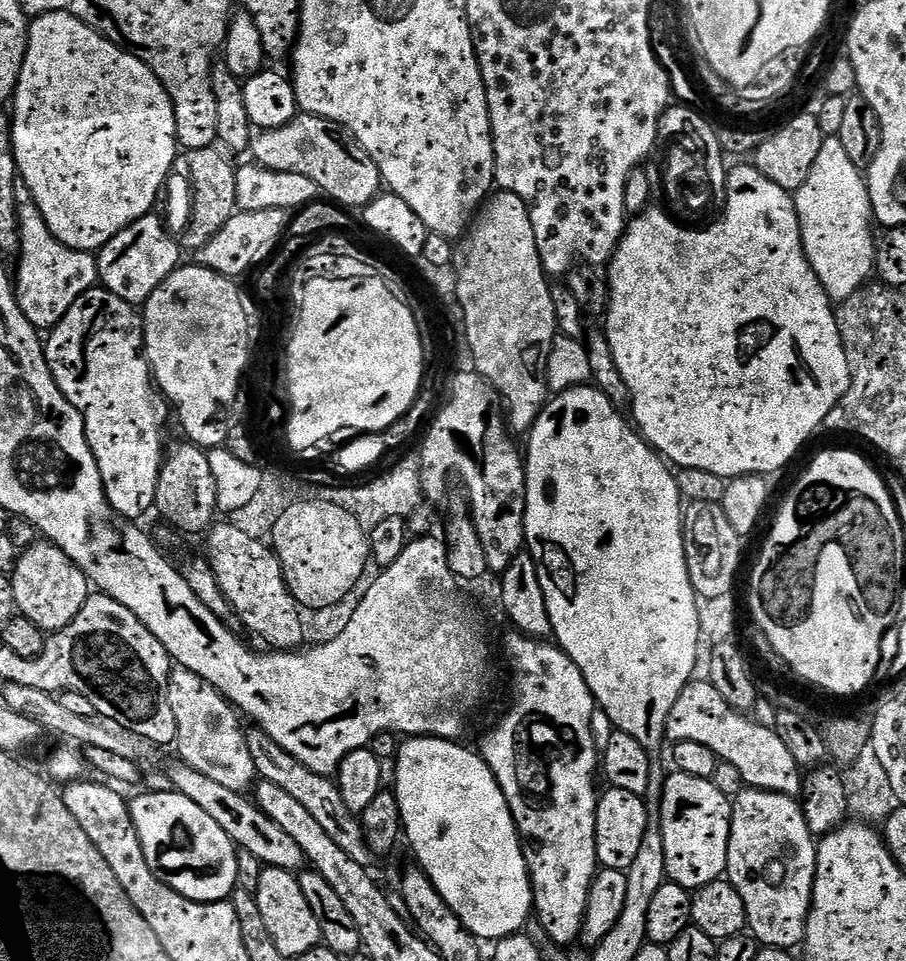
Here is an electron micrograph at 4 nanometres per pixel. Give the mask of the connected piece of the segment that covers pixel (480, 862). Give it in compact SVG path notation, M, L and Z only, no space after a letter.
M414 736L403 741L400 753L396 756L396 785L394 791L398 798L398 810L400 811L400 823L406 840L412 843L412 852L416 855L415 863L423 869L425 875L431 880L437 892L444 898L457 918L471 932L478 941L495 942L503 940L505 936L515 936L521 931L520 928L534 912L532 903L532 879L528 877L528 864L524 861L524 844L520 839L520 833L516 830L516 823L512 817L510 806L494 778L494 774L488 768L488 764L482 756L468 748L463 748L460 742L453 742L448 738L438 736Z

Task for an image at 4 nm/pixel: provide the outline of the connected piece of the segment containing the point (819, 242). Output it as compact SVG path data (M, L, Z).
M839 135L827 137L822 142L822 150L818 150L818 158L810 170L810 178L802 182L800 189L794 193L794 199L796 213L800 219L804 253L814 274L818 274L818 282L822 282L829 300L843 302L850 299L869 283L868 275L873 275L876 267L877 237L872 236L874 217L872 203L868 197L868 181L865 173L858 166L854 166L854 162L850 162Z

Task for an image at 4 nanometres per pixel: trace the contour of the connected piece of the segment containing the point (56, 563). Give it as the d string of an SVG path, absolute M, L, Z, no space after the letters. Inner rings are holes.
M37 542L23 549L10 579L19 615L30 618L30 622L48 634L66 627L80 613L90 595L90 581L84 571L59 546L47 542Z

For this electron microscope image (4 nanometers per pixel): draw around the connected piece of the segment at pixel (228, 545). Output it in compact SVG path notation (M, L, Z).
M229 522L217 523L207 533L208 549L206 555L210 566L214 570L214 578L218 578L218 586L222 586L222 594L230 602L230 606L236 611L236 617L241 625L249 628L260 640L265 640L267 647L272 650L296 650L304 644L301 619L299 612L301 607L290 594L288 583L284 581L284 571L275 551L267 543L264 544L259 535L244 533Z

